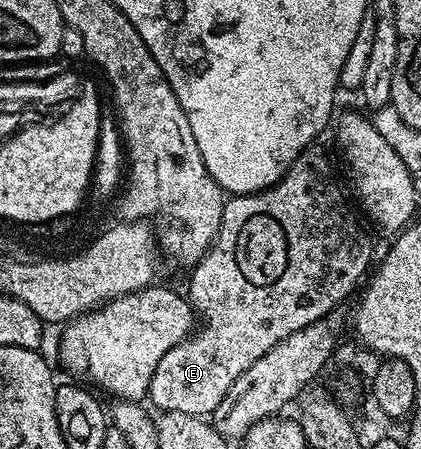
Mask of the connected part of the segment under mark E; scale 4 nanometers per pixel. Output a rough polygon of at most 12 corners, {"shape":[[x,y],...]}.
{"shape":[[303,152],[226,202],[187,298],[205,328],[147,399],[212,416],[374,262],[338,172]]}

